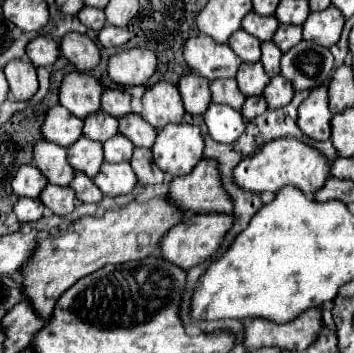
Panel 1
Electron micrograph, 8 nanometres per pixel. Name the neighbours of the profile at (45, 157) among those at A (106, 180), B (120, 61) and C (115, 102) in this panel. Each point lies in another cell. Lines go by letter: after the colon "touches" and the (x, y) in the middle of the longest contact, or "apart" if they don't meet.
A: apart
B: apart
C: apart

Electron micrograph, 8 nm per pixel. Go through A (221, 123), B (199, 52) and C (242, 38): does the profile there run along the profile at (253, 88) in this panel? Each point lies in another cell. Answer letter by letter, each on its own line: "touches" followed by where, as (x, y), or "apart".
A: apart
B: touches (237, 70)
C: touches (251, 62)

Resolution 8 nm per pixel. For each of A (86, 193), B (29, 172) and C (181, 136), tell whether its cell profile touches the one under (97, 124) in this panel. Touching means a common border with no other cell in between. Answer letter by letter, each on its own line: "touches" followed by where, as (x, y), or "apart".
A: apart
B: apart
C: apart

